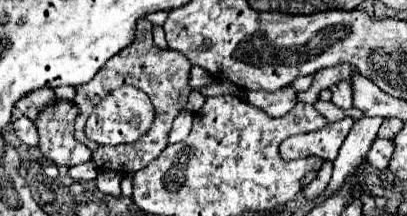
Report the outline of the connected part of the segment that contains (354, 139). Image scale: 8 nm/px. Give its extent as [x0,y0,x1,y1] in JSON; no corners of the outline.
[325,117,383,193]

